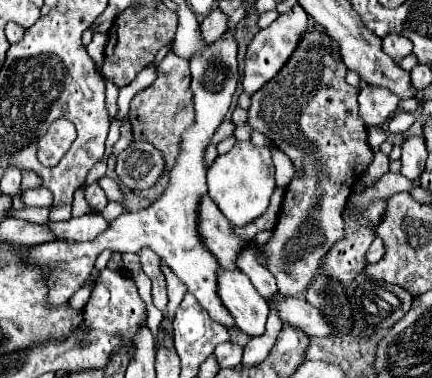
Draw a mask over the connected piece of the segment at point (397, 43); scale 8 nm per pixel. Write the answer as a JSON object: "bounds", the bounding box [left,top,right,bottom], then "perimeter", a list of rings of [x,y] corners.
{"bounds":[383,35,411,59],"perimeter":[[[387,35],[387,39],[383,39],[383,51],[391,57],[391,59],[403,59],[405,55],[411,53],[411,41],[403,39],[401,35]]]}

